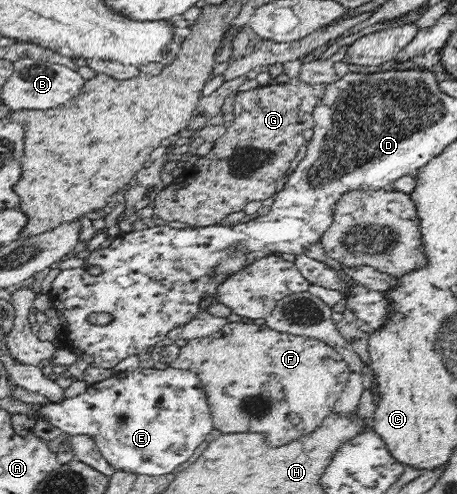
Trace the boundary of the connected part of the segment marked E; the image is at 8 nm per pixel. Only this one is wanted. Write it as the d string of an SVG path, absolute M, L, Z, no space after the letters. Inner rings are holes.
M171 366L164 370L137 367L133 371L118 372L102 382L93 383L86 392L75 398L64 399L60 404L49 403L39 408L32 419L43 419L57 427L61 433L70 436L86 434L97 445L101 455L116 471L130 472L136 475L161 476L171 474L175 468L187 462L205 436L211 436L213 430L210 407L199 377L189 370Z

